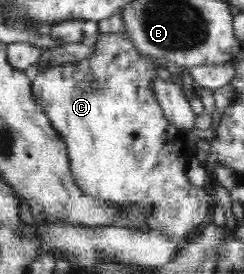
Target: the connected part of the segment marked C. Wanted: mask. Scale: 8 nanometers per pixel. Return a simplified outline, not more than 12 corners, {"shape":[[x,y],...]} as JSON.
{"shape":[[119,33],[31,93],[85,196],[179,241],[209,217],[161,68]]}

